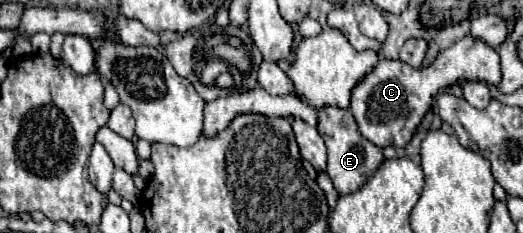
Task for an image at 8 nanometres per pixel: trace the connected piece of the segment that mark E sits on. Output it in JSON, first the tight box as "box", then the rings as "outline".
{"box":[318,108,384,196],"outline":[[[322,108],[318,110],[318,132],[326,142],[328,148],[328,176],[336,188],[336,192],[340,196],[352,194],[356,190],[360,190],[368,178],[376,172],[376,168],[382,164],[384,156],[382,156],[382,148],[374,146],[372,142],[368,142],[356,126],[354,116],[350,114],[350,110],[342,110],[342,108]]]}

